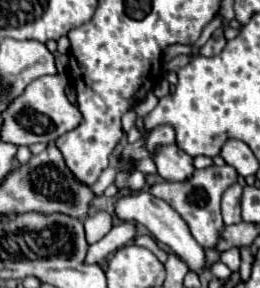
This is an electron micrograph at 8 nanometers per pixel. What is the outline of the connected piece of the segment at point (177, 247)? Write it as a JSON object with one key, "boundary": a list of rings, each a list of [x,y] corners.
{"boundary":[[[140,190],[138,194],[126,194],[126,196],[120,196],[116,200],[116,206],[114,206],[114,212],[116,216],[122,220],[122,222],[136,222],[136,224],[144,224],[150,234],[164,246],[168,246],[174,254],[178,254],[190,270],[194,272],[200,272],[206,268],[206,262],[204,262],[204,250],[202,246],[192,238],[186,222],[160,198],[154,198],[148,190]]]}

